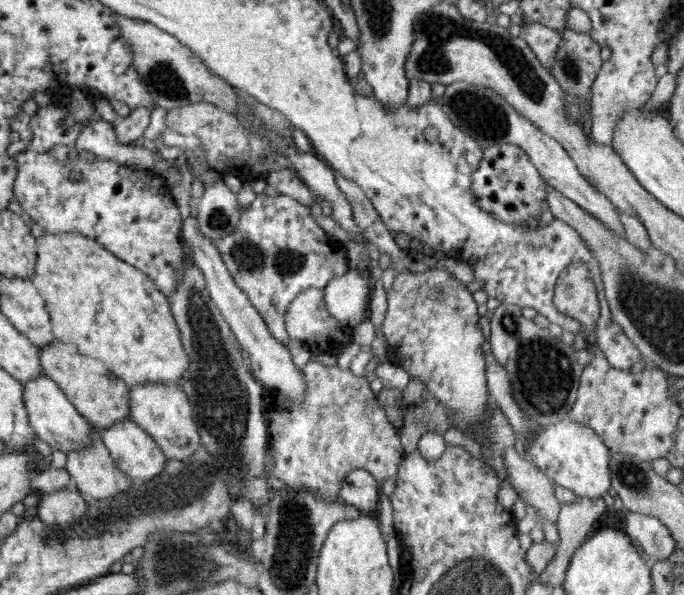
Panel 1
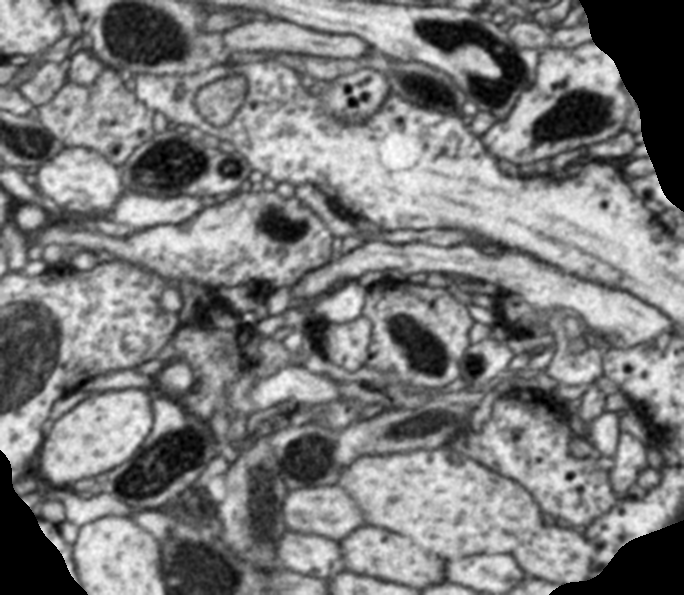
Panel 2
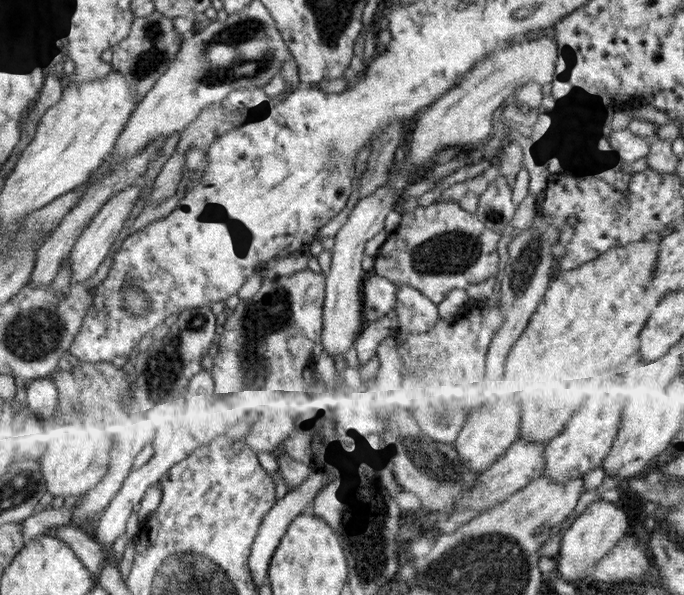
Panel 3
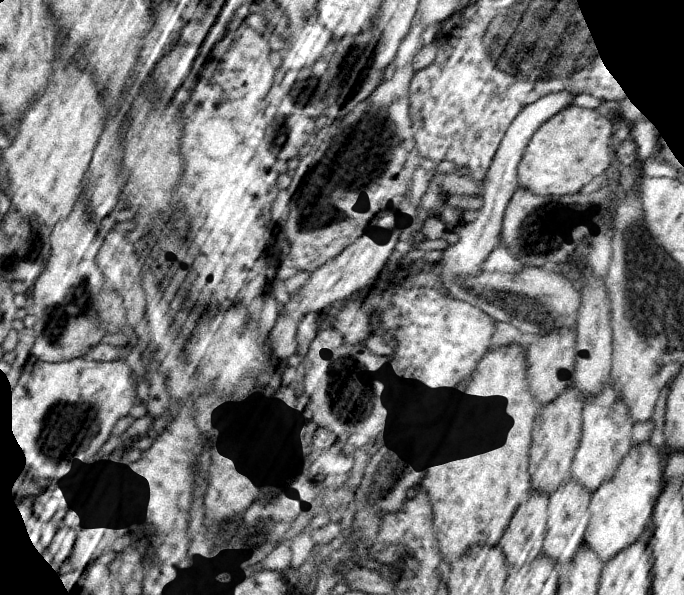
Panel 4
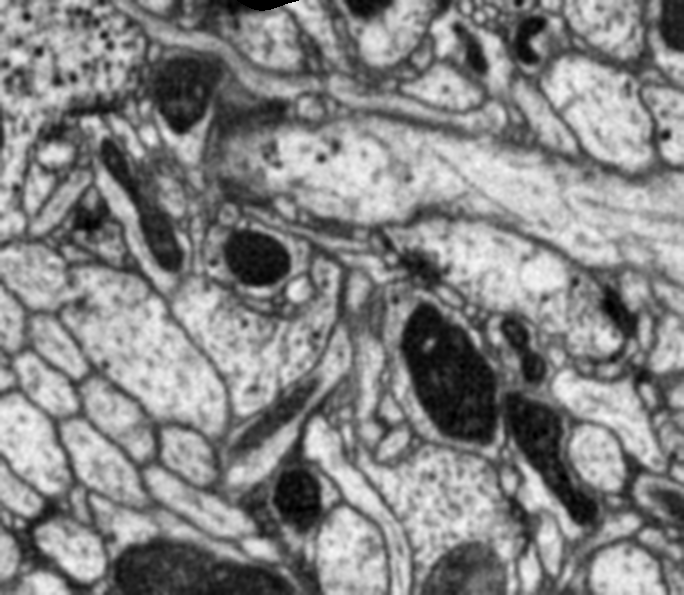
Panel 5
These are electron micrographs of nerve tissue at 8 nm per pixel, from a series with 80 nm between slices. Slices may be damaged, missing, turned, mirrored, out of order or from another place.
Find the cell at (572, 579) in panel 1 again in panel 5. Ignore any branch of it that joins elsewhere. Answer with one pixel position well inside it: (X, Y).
(625, 574)

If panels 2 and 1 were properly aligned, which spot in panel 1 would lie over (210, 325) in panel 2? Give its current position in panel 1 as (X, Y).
(387, 423)

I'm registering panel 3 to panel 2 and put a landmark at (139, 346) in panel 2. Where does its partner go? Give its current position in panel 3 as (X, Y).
(254, 497)

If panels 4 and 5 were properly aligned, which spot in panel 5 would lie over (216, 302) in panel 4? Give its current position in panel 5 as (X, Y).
(403, 187)

